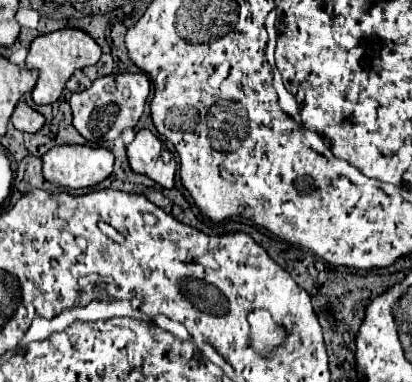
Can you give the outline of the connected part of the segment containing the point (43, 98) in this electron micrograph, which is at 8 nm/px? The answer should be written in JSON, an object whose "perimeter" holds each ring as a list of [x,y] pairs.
{"perimeter":[[[62,29],[62,31],[54,31],[48,35],[36,37],[30,43],[30,51],[28,51],[28,57],[24,63],[26,69],[38,69],[38,73],[40,73],[38,83],[32,91],[32,101],[36,105],[54,103],[60,97],[60,93],[62,93],[66,81],[72,77],[72,73],[78,69],[84,69],[88,65],[96,65],[100,55],[102,55],[102,51],[96,45],[96,41],[80,29]]]}

